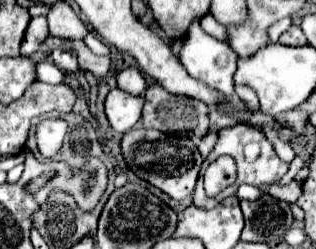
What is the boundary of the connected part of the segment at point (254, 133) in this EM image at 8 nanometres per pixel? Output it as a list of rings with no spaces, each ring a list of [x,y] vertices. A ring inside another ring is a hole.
[[[237,124],[233,128],[221,128],[219,130],[219,138],[215,148],[211,150],[211,154],[205,158],[199,177],[195,186],[195,194],[193,194],[193,204],[199,208],[213,208],[215,206],[215,196],[207,196],[203,190],[203,175],[207,166],[221,154],[229,154],[235,158],[237,164],[237,172],[239,172],[239,184],[251,184],[251,186],[259,186],[259,184],[271,184],[271,182],[279,182],[287,170],[289,170],[289,162],[283,162],[277,152],[273,150],[273,146],[267,142],[267,138],[261,134],[261,130],[257,128],[247,128],[247,124]]]

